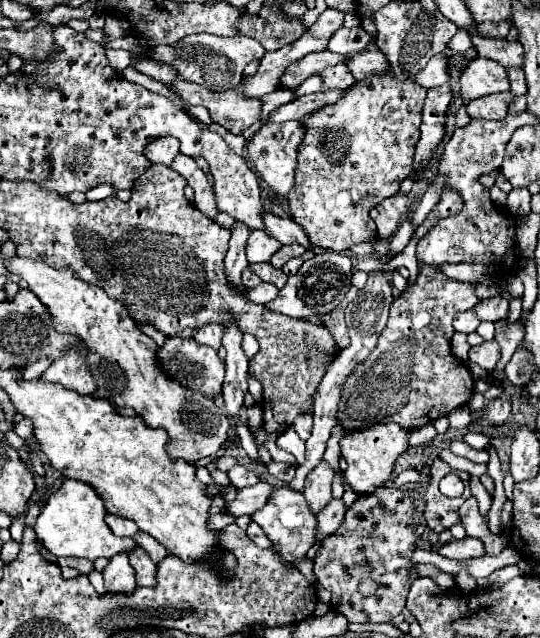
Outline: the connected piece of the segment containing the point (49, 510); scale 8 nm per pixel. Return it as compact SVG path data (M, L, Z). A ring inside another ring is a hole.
M65 480L61 488L55 494L51 494L47 504L43 506L35 524L35 532L37 538L53 556L77 556L97 560L101 556L111 558L121 550L133 551L137 546L135 540L113 536L105 522L105 516L107 516L105 502L101 500L93 486L81 480Z

